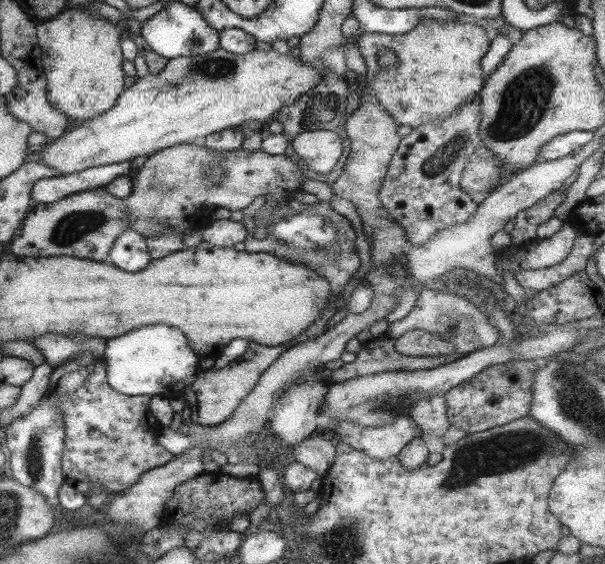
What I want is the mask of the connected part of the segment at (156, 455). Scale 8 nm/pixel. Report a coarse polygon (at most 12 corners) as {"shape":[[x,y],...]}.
{"shape":[[101,357],[57,394],[65,484],[121,493],[174,455]]}

